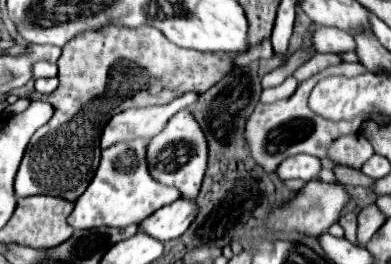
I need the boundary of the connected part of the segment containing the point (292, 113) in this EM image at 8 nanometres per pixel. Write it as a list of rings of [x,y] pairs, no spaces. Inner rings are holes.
[[[312,76],[304,82],[300,82],[300,86],[292,94],[292,98],[286,98],[286,100],[268,104],[268,106],[258,104],[256,110],[252,112],[252,116],[248,118],[246,140],[248,140],[248,146],[252,150],[254,160],[266,172],[274,172],[282,160],[296,156],[296,154],[310,154],[316,158],[328,158],[328,148],[334,140],[338,140],[340,136],[356,134],[360,130],[364,116],[358,116],[356,120],[332,122],[332,120],[326,120],[322,116],[316,116],[316,112],[310,112],[308,96],[310,96],[312,88],[316,86],[316,82],[318,82],[318,78]]]

